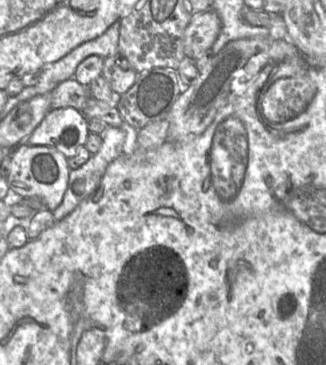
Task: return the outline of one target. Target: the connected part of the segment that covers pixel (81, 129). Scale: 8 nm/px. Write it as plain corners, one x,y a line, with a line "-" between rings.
60,107
51,109
33,132
19,144
52,146
68,158
75,154
79,146
86,143
88,133
85,116
81,111
73,107

